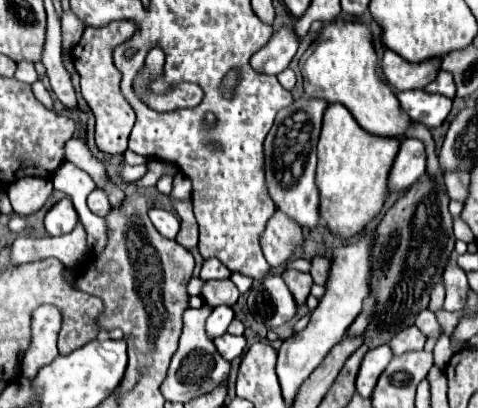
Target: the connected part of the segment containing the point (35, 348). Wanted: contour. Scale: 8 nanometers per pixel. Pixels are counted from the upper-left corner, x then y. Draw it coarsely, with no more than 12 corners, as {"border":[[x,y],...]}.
{"border":[[52,305],[34,311],[32,345],[22,377],[58,357],[61,313]]}

